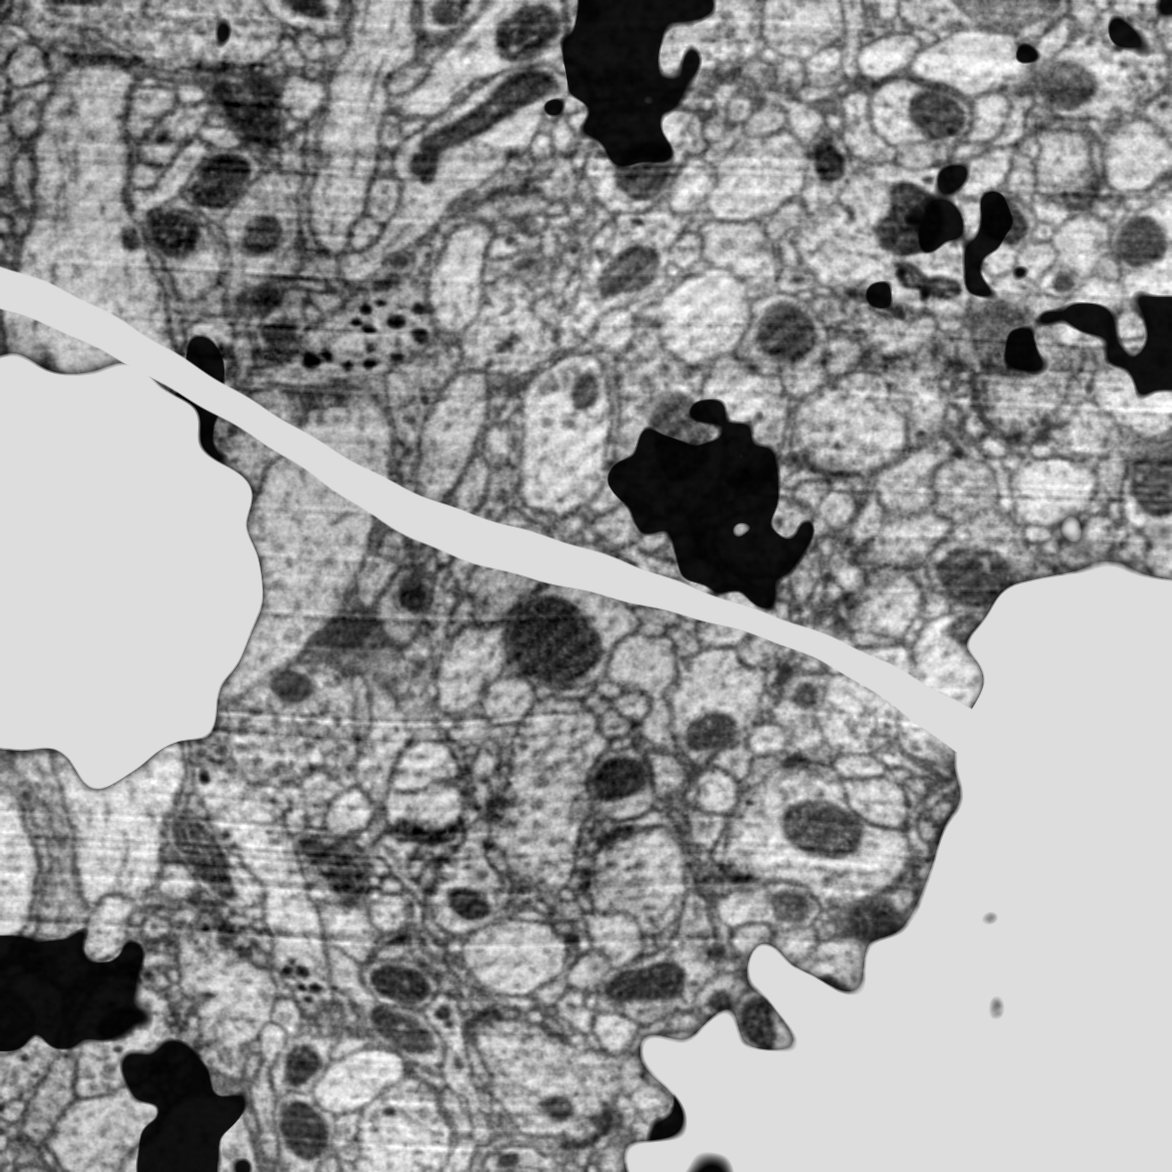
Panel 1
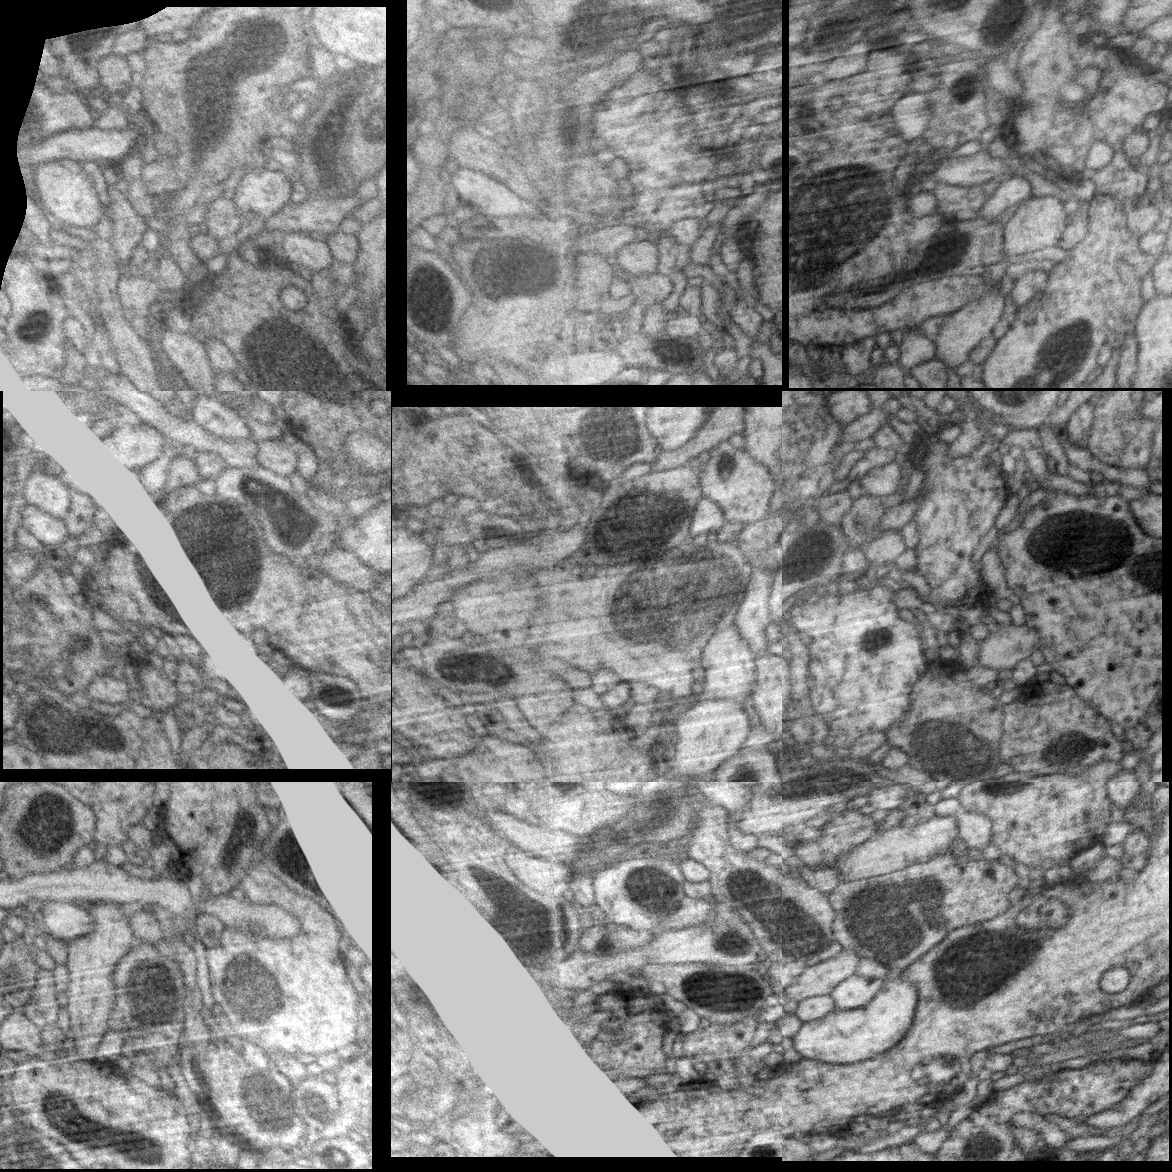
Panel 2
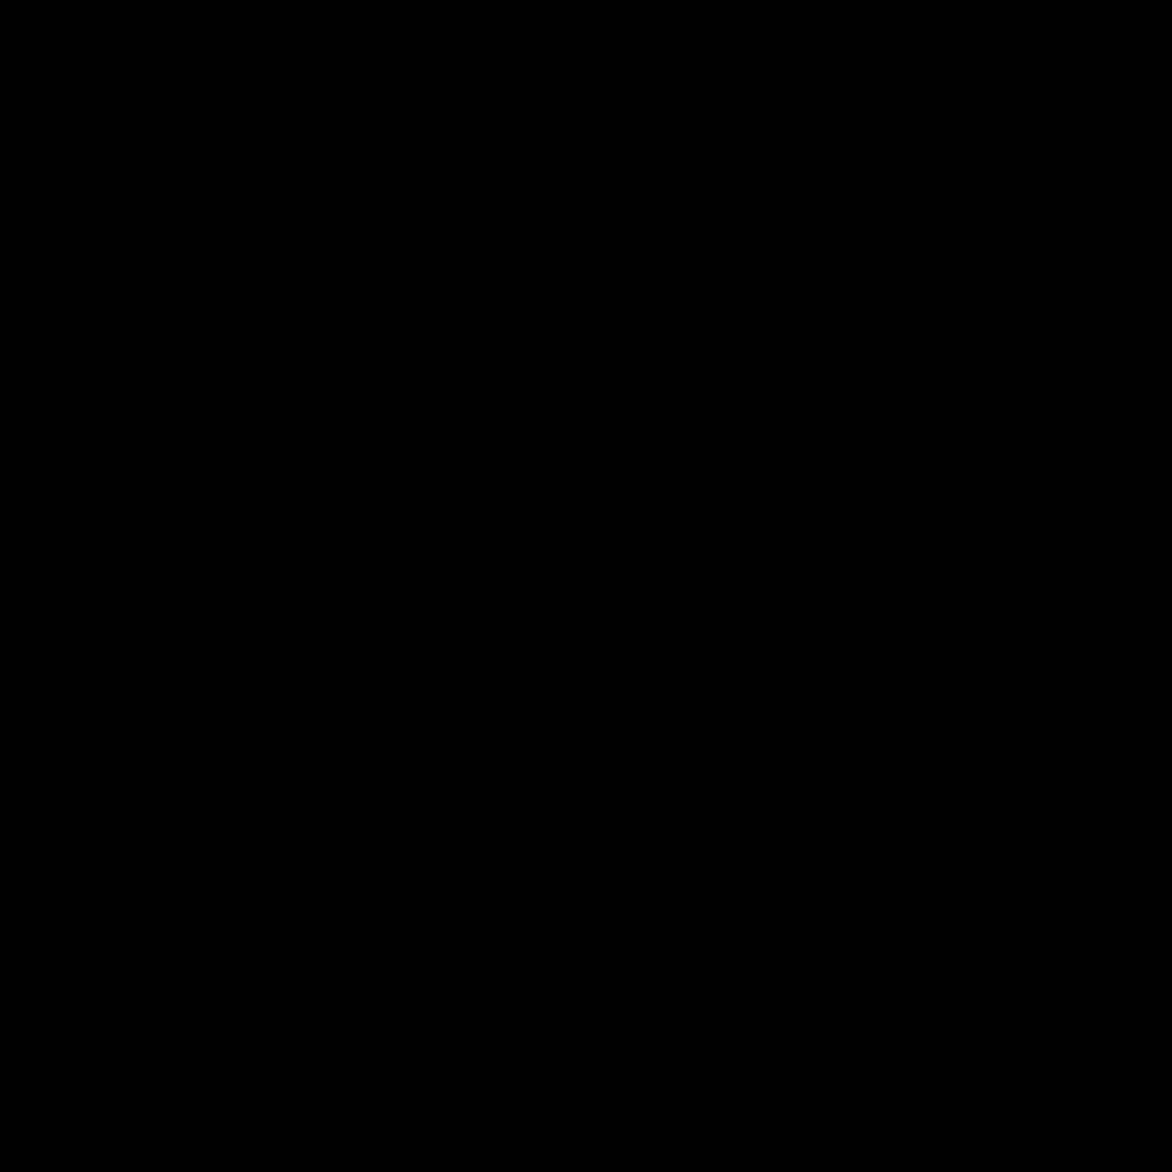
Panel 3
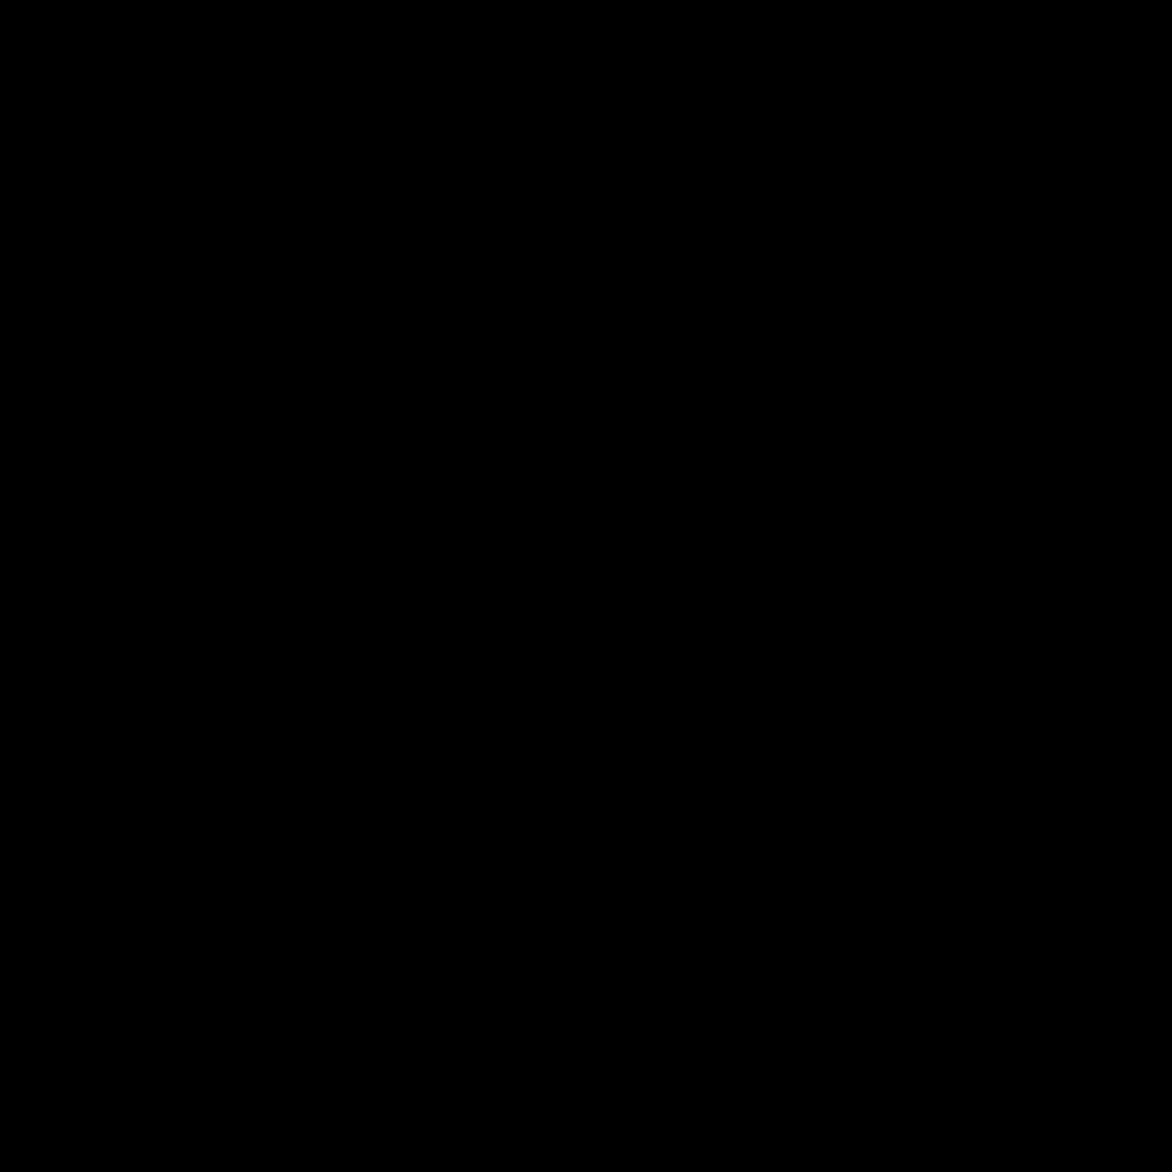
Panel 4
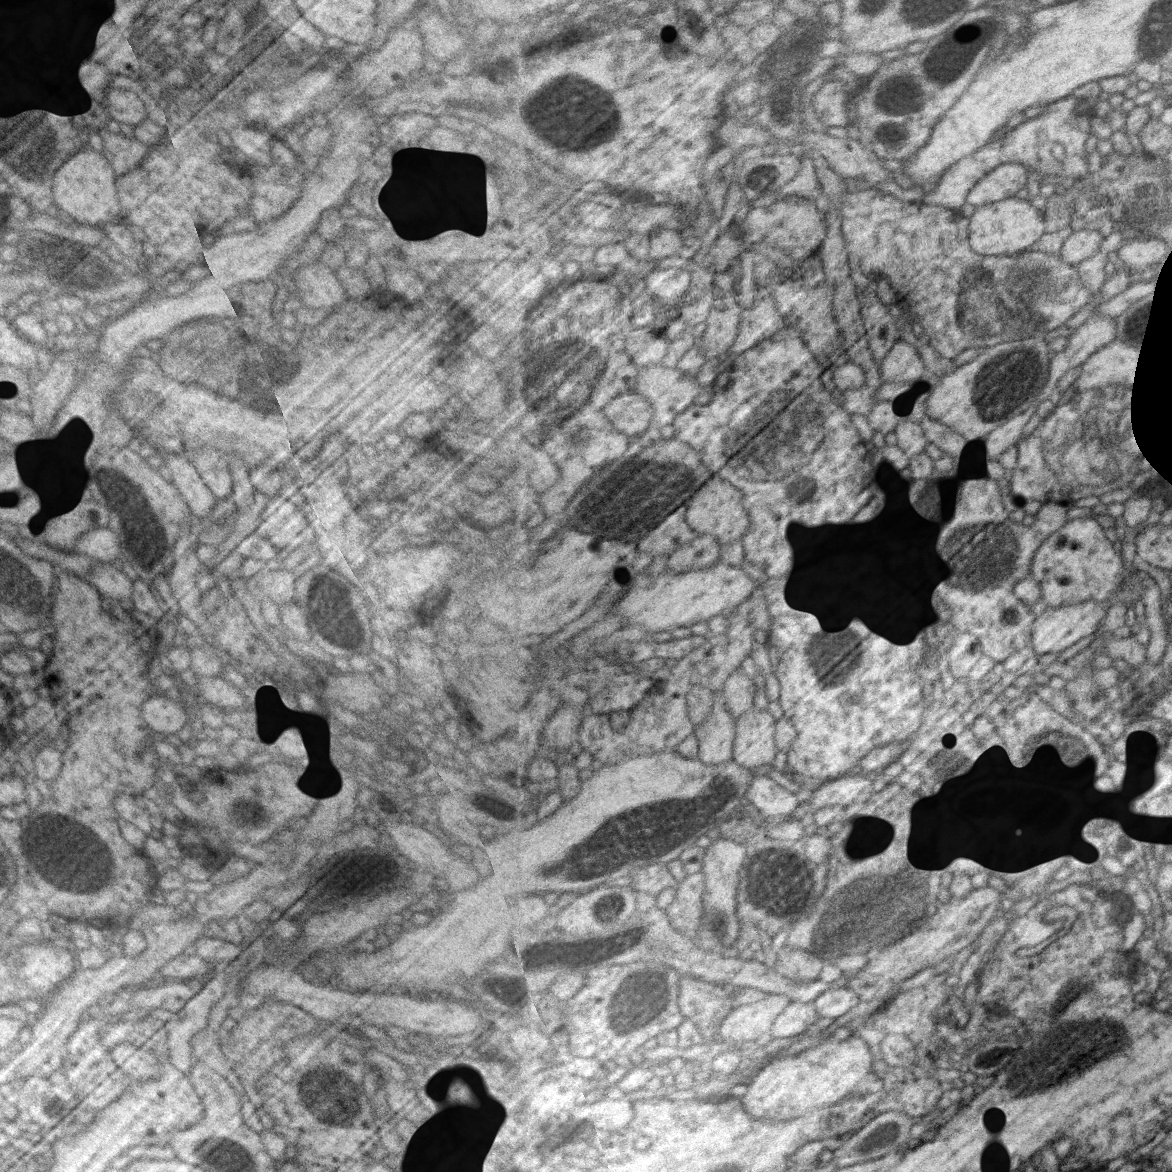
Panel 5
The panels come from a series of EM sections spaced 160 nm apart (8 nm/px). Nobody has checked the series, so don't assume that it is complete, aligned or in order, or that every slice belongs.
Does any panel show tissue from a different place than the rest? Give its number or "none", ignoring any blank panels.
1

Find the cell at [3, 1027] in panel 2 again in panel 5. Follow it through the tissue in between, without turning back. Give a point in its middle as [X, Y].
[137, 1064]

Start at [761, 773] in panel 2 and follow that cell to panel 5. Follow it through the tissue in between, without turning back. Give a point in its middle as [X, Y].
[768, 799]

